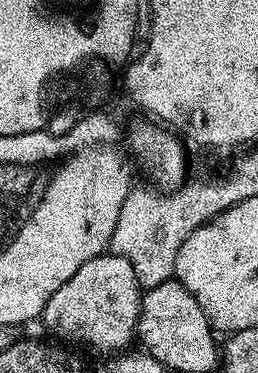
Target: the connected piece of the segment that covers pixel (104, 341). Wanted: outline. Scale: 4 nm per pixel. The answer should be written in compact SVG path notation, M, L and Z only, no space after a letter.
M105 252L89 259L52 294L40 320L60 338L92 346L102 352L125 351L135 339L142 287L126 258Z

